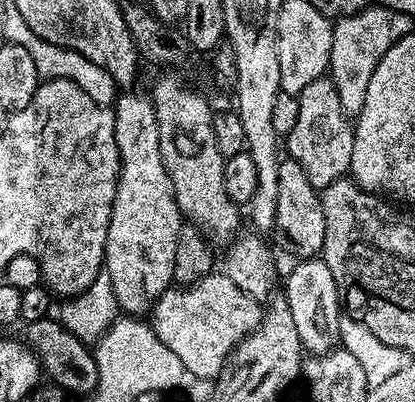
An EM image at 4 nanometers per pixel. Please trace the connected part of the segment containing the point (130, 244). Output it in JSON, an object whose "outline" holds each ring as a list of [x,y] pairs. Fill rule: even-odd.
{"outline":[[[122,93],[117,96],[116,102],[113,104],[112,110],[114,112],[114,128],[116,129],[116,145],[120,153],[120,173],[118,174],[118,188],[116,189],[116,197],[114,198],[114,209],[112,217],[110,218],[110,225],[108,227],[108,241],[106,242],[106,257],[104,260],[104,271],[109,276],[112,283],[113,292],[116,293],[116,301],[119,308],[127,316],[142,317],[142,315],[151,310],[154,304],[158,302],[159,297],[165,291],[170,290],[174,283],[174,266],[176,265],[176,245],[180,241],[180,233],[184,226],[184,216],[180,208],[176,205],[176,197],[172,189],[172,177],[168,177],[168,169],[164,169],[164,157],[160,157],[160,129],[156,125],[156,113],[154,112],[154,105],[150,102],[145,94],[130,95],[134,93]]]}

